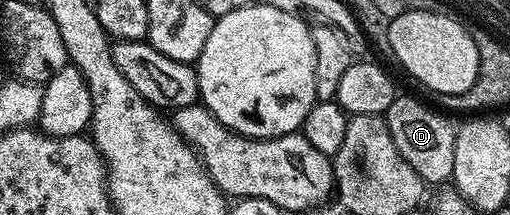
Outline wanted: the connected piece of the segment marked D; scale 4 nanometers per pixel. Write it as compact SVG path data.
M395 95L392 106L384 113L386 125L396 142L396 150L416 170L416 174L427 185L442 184L454 174L454 133L455 125L449 124L438 112L433 112L426 104L421 104L414 96Z

